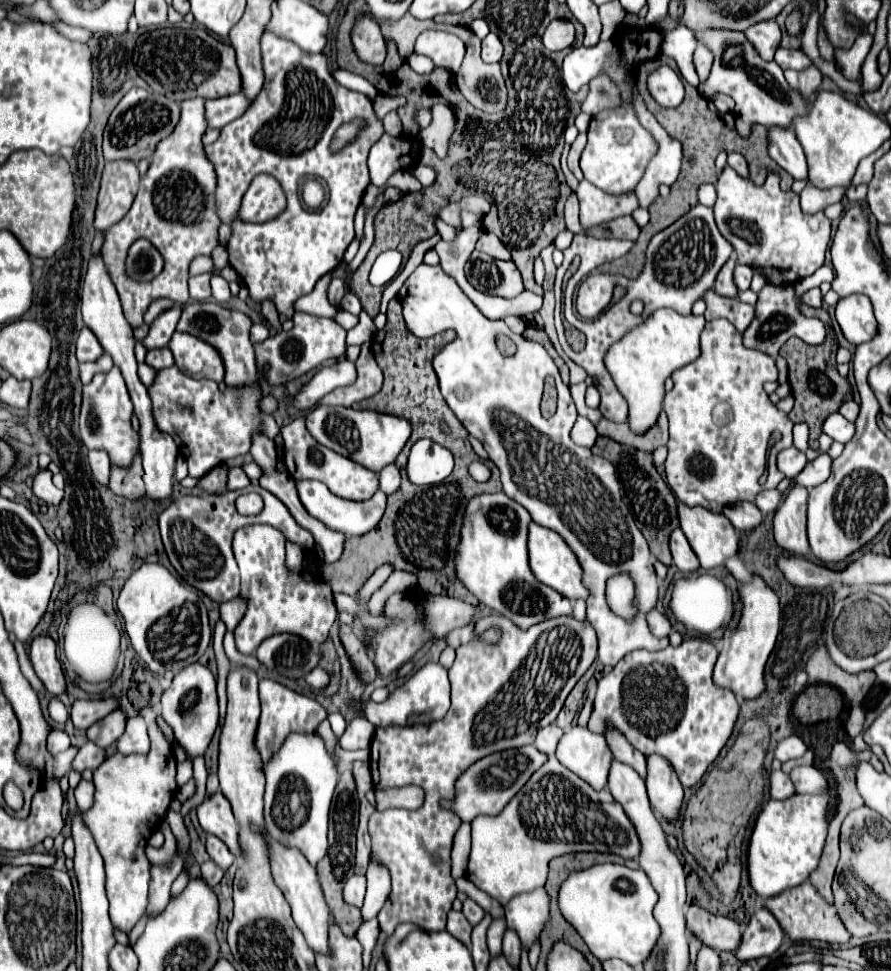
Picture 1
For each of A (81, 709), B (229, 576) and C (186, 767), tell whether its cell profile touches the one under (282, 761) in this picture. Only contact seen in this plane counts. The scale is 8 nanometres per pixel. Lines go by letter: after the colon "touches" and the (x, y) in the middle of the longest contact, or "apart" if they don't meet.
A: apart
B: apart
C: apart

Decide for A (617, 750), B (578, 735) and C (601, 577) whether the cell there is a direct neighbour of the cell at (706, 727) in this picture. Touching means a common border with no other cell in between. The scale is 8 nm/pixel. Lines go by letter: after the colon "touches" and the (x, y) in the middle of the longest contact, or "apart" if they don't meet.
A: touches (623, 735)
B: touches (593, 731)
C: touches (640, 648)

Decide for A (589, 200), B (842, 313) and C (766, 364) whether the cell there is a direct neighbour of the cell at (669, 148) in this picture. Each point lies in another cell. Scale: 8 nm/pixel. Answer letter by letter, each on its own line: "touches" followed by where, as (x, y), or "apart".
A: touches (637, 198)
B: apart
C: apart

